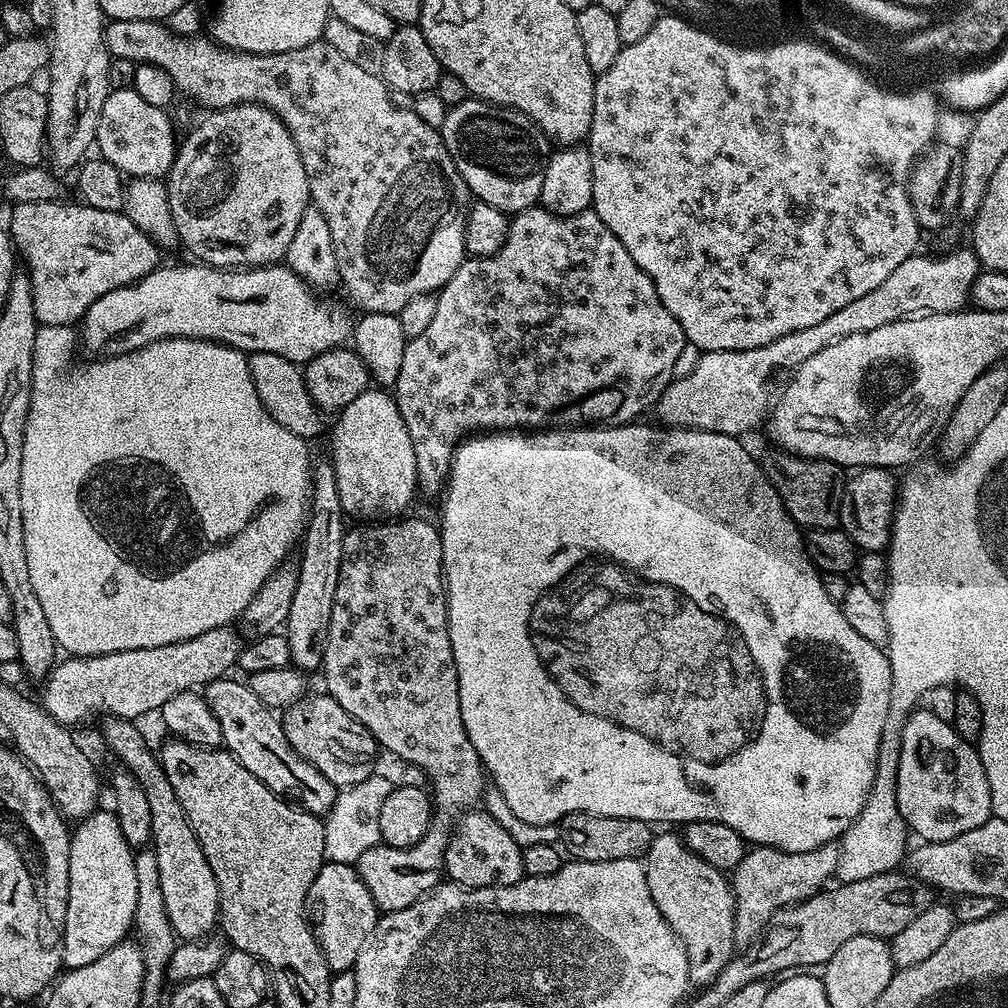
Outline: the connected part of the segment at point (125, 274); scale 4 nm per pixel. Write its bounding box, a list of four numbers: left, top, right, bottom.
[6,200,162,329]

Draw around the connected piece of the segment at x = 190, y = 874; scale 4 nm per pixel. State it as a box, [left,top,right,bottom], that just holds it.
[102,717,221,941]

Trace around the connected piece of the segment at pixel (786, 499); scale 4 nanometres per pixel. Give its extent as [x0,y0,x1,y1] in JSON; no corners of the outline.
[765,450,846,530]

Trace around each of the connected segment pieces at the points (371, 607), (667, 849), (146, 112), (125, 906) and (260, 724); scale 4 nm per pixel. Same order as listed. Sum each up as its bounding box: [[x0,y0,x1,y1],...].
[[324,519,486,810],[646,830,737,986],[95,86,178,178],[63,810,138,968],[202,679,338,817]]

